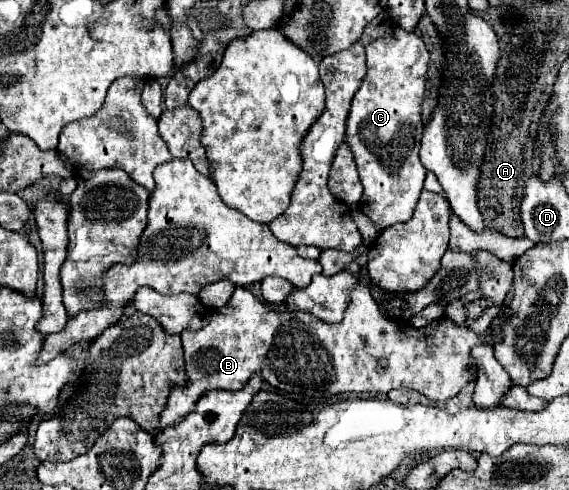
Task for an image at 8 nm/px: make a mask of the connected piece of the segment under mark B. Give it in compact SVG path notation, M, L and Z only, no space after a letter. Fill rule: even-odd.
M368 251L360 253L344 269L350 275L358 275L358 279L362 279L364 275L364 283L358 283L358 287L350 291L350 303L340 323L322 323L322 319L316 319L314 315L304 313L304 311L268 309L248 289L236 287L230 301L212 313L210 323L206 327L198 331L182 331L188 381L184 387L174 387L174 391L170 393L170 399L160 415L160 423L158 423L158 429L154 431L154 437L162 433L164 427L172 427L180 423L190 411L194 411L194 405L206 391L242 389L244 383L254 373L260 373L264 381L268 381L280 391L306 393L308 397L330 397L330 395L352 393L352 391L386 395L392 389L414 389L432 401L446 401L454 397L472 379L472 375L466 371L466 365L474 365L470 357L470 349L482 343L482 339L470 329L466 329L466 325L458 327L450 319L438 319L422 329L416 329L412 325L396 323L384 317L370 295L370 287L368 287L370 277L366 271L366 263L368 263Z

